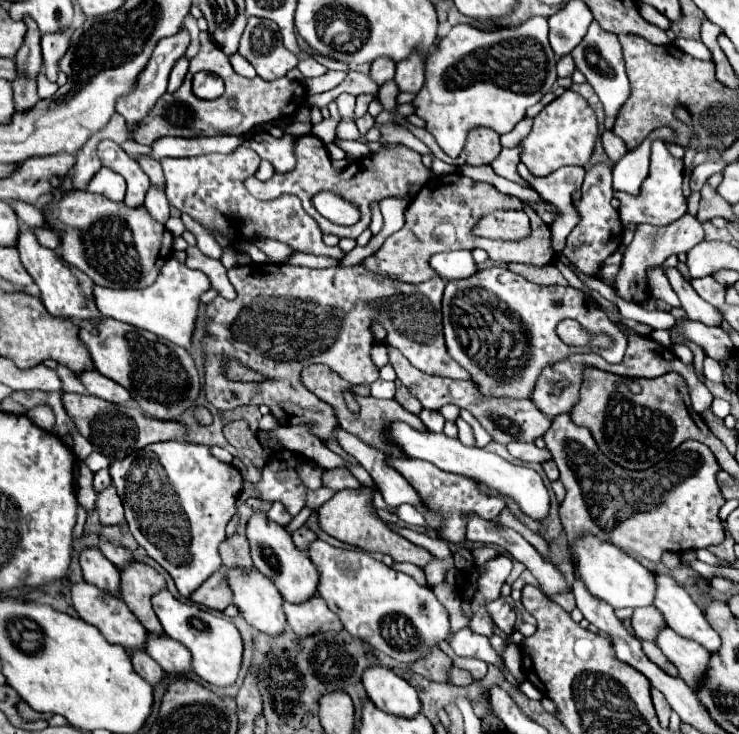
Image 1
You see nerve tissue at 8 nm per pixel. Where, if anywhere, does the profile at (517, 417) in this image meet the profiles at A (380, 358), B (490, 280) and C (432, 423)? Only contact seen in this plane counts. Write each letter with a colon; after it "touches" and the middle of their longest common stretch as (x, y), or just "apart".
A: touches (387, 352)
B: touches (495, 395)
C: touches (431, 409)

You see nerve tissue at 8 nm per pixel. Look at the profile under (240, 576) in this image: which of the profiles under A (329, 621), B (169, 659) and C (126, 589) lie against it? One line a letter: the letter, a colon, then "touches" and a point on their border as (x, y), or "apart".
A: touches (284, 614)
B: apart
C: apart

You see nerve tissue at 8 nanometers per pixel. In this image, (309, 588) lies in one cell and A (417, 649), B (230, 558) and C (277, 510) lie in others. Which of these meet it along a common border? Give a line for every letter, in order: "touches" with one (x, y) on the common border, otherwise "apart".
A: touches (316, 570)
B: touches (249, 551)
C: touches (274, 521)

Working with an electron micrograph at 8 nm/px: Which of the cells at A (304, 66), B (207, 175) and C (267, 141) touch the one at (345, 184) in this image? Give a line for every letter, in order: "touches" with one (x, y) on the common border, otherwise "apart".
A: apart
B: touches (301, 204)
C: touches (295, 160)

